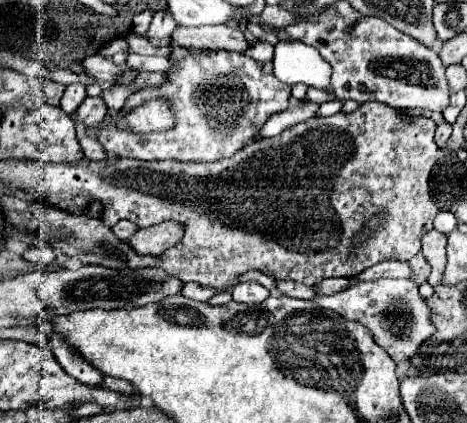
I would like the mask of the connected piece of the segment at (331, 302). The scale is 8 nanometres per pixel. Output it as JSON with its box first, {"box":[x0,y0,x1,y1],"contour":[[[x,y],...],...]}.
{"box":[311,279,437,363],"contour":[[[377,279],[377,281],[351,281],[349,287],[345,287],[339,293],[323,295],[315,293],[311,299],[317,307],[333,309],[347,321],[357,321],[365,325],[373,341],[383,347],[395,363],[409,361],[417,355],[419,347],[431,339],[437,329],[431,321],[431,311],[427,305],[427,299],[421,297],[419,285],[411,279]]]}

